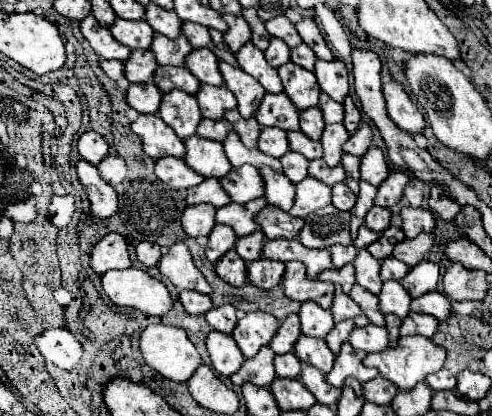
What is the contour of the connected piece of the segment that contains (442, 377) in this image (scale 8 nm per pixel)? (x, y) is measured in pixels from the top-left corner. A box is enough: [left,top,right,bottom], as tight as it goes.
[425,369,457,391]

